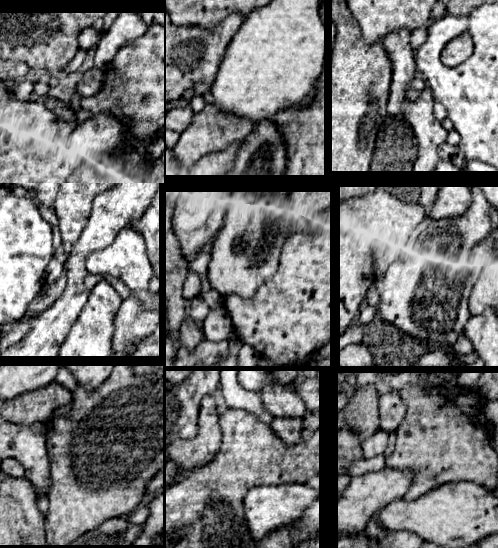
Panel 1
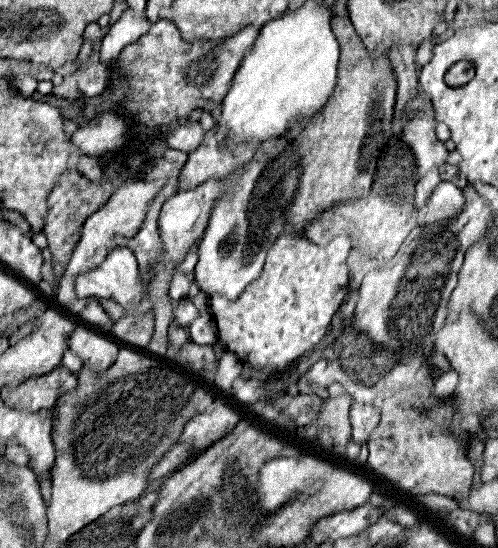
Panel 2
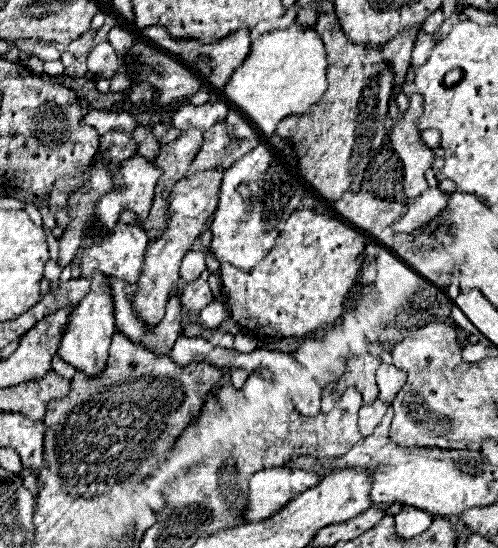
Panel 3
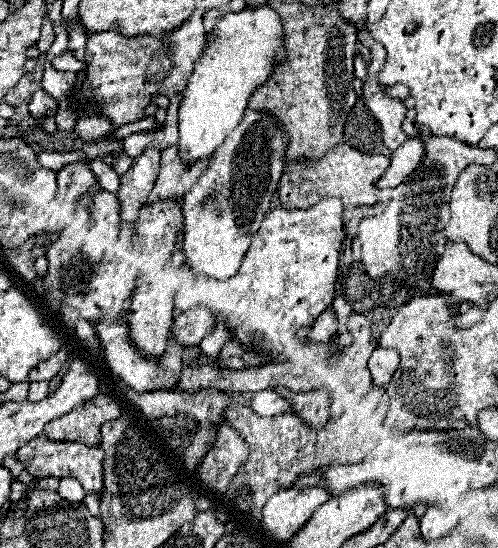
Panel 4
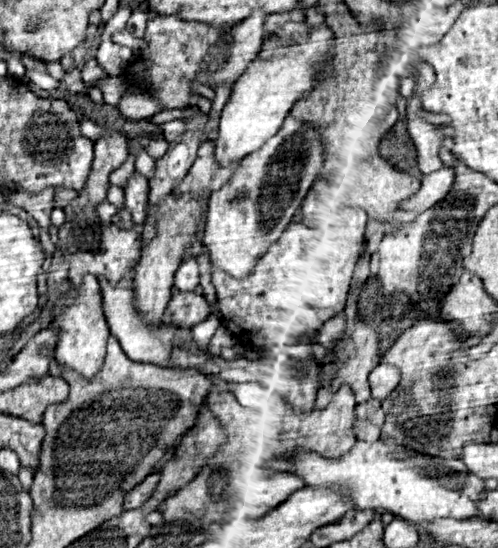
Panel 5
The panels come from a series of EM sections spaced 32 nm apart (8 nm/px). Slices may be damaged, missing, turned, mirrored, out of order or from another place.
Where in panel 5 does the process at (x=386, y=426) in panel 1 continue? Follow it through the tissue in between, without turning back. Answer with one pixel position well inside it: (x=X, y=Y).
(x=384, y=378)

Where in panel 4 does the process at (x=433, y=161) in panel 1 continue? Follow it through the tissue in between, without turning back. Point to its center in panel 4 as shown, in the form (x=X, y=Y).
(x=390, y=112)

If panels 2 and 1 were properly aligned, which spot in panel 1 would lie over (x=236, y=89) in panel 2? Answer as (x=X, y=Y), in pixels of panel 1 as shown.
(x=226, y=72)

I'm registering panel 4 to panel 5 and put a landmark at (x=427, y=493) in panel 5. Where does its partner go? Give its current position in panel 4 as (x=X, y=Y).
(x=443, y=470)

